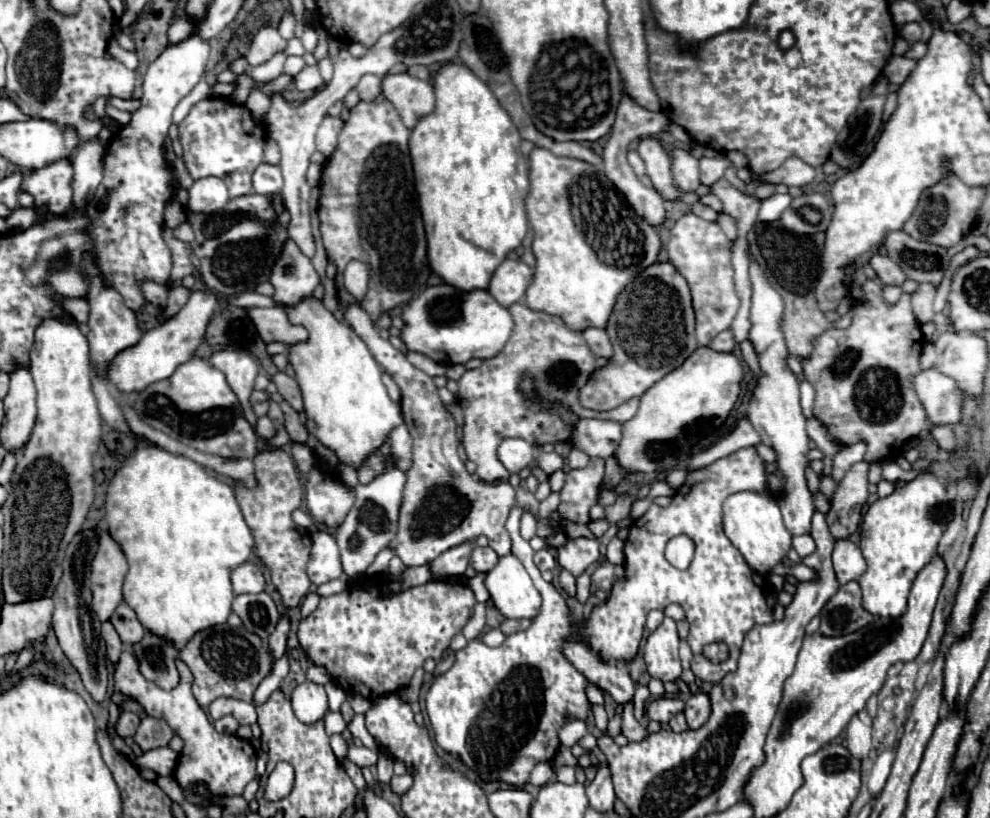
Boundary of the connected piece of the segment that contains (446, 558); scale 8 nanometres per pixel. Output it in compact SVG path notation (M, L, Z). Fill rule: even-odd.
M463 543L457 547L447 549L441 553L435 561L431 561L431 575L433 581L443 581L447 577L461 577L467 569L465 563L469 563L469 553L471 553L471 543Z

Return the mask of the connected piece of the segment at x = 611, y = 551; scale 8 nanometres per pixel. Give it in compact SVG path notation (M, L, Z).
M613 537L611 543L607 545L607 559L611 565L619 565L623 567L625 565L625 553L623 553L623 541L619 537Z

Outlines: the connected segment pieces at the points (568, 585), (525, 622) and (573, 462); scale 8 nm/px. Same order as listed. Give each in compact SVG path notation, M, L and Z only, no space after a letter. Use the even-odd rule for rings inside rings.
M561 569L561 573L559 573L559 577L557 577L557 581L559 581L559 589L565 593L565 595L569 595L569 597L575 597L575 589L577 589L577 581L575 581L575 577L569 573L569 571L565 571L565 569Z
M505 619L505 621L501 623L501 631L503 631L505 635L513 635L513 633L517 633L517 631L527 629L529 625L531 625L531 619Z
M571 449L569 457L567 457L567 463L569 463L573 469L579 469L579 467L585 467L585 465L589 463L589 457L587 457L583 451L579 451L579 449Z

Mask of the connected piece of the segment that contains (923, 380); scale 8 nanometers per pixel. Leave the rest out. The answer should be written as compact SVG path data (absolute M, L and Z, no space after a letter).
M925 369L915 375L913 387L925 405L931 423L959 423L963 413L963 397L955 389L955 381L937 369Z

